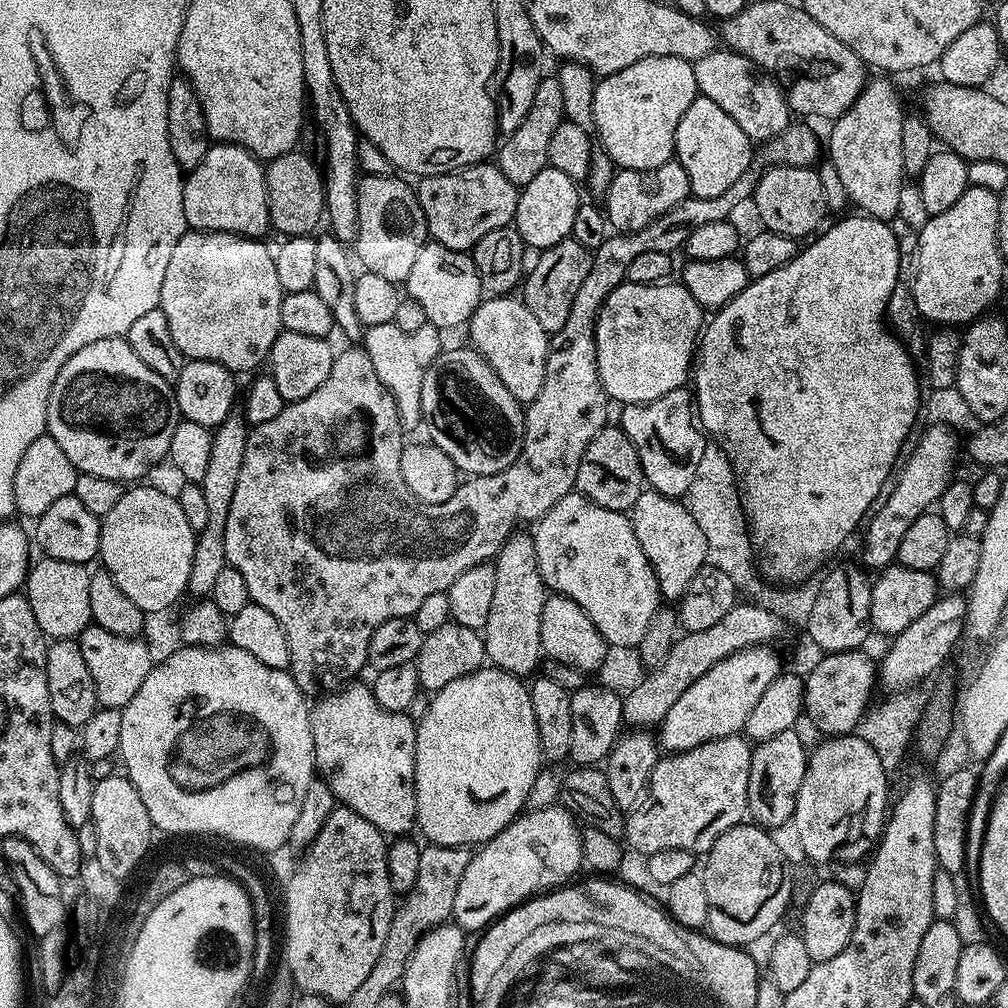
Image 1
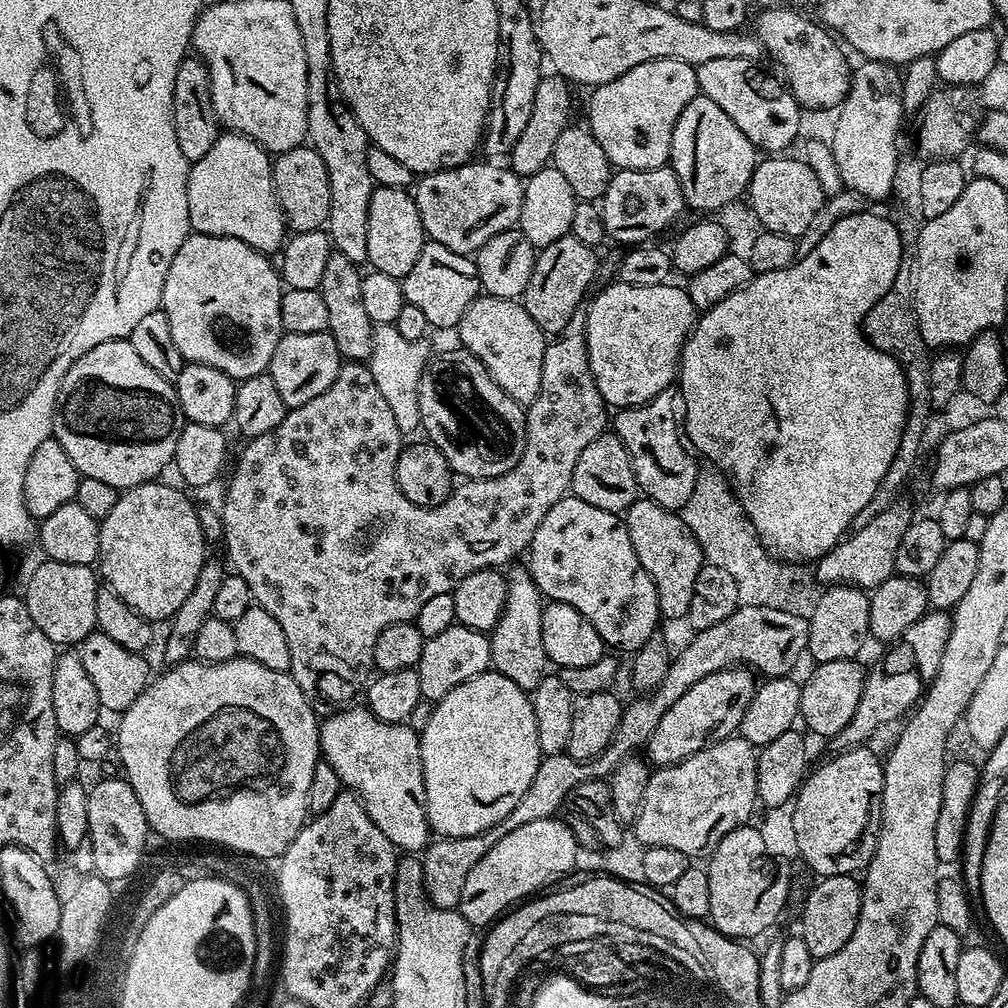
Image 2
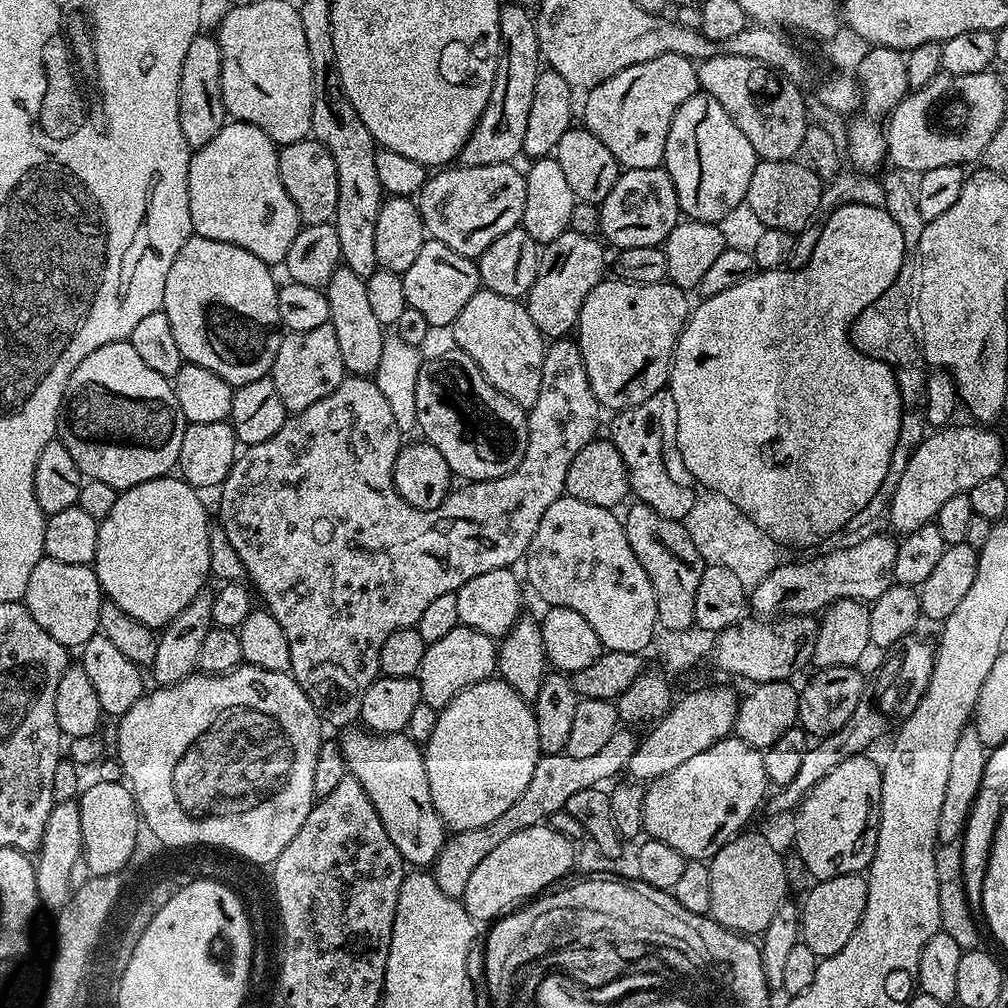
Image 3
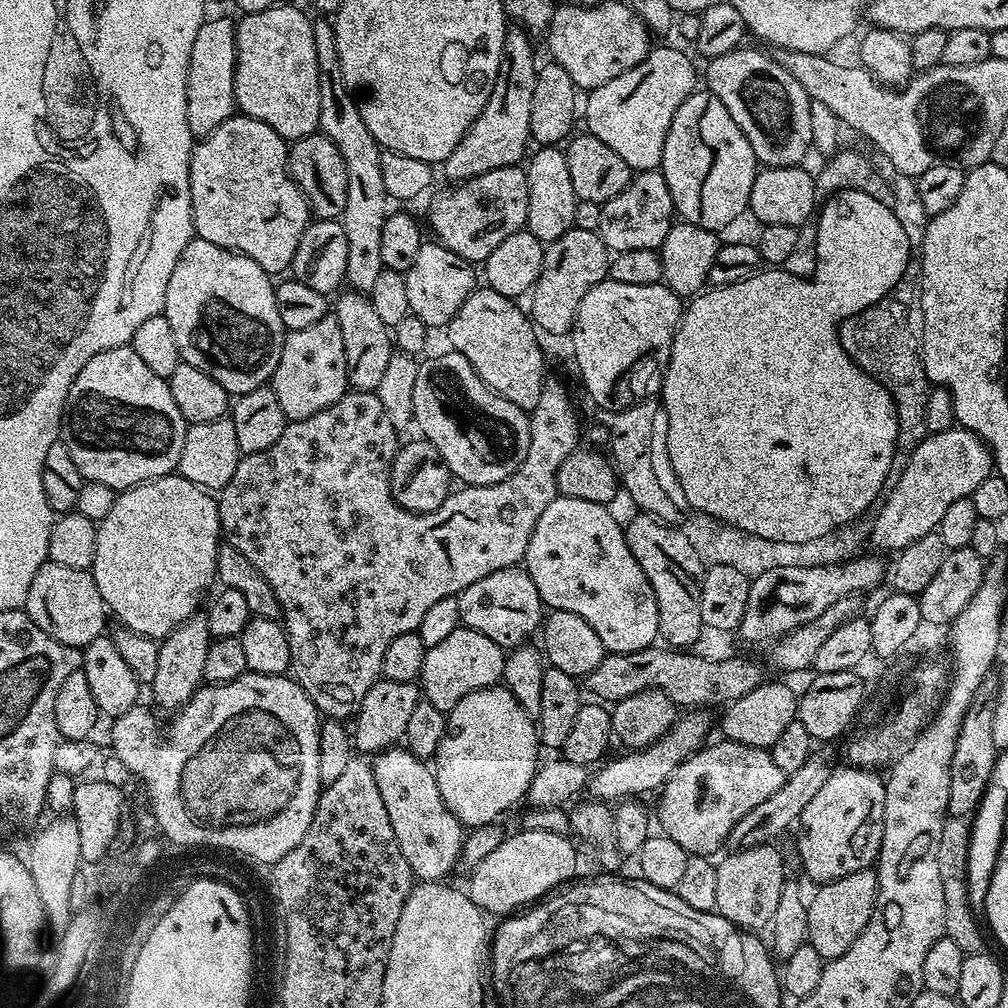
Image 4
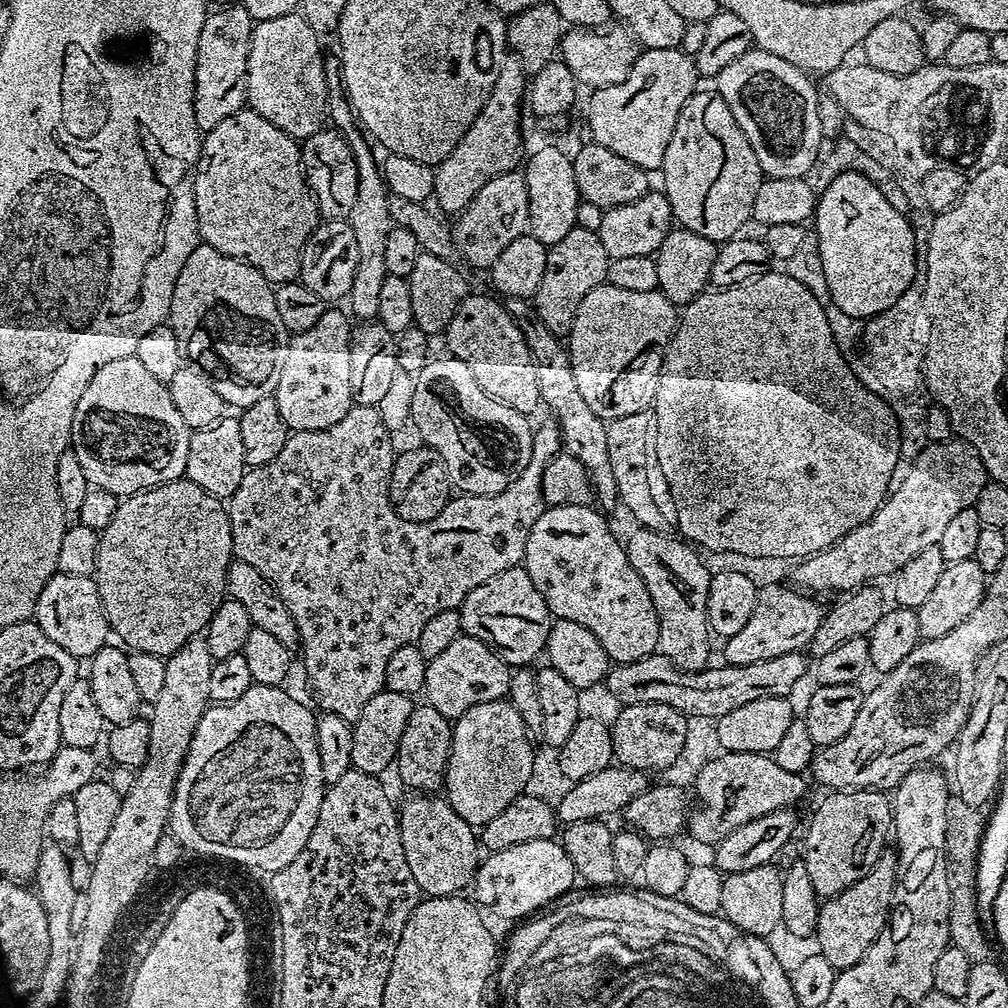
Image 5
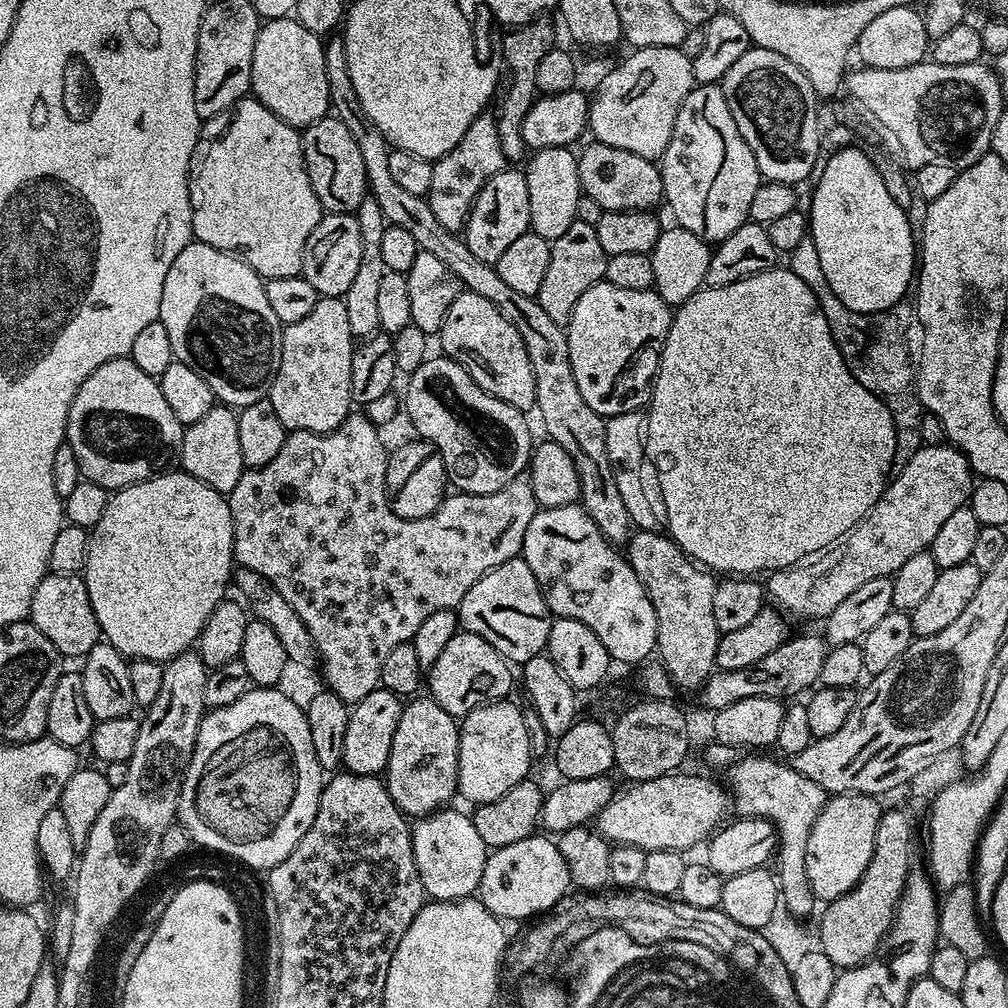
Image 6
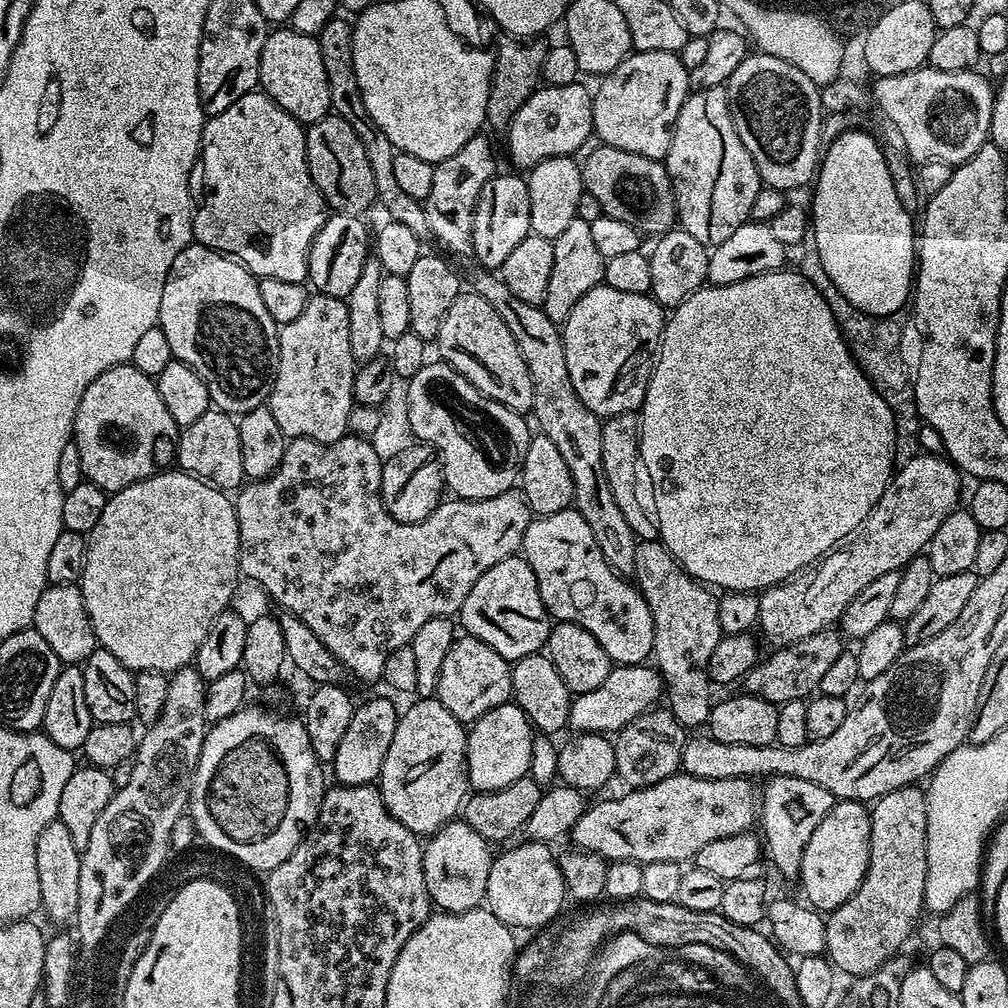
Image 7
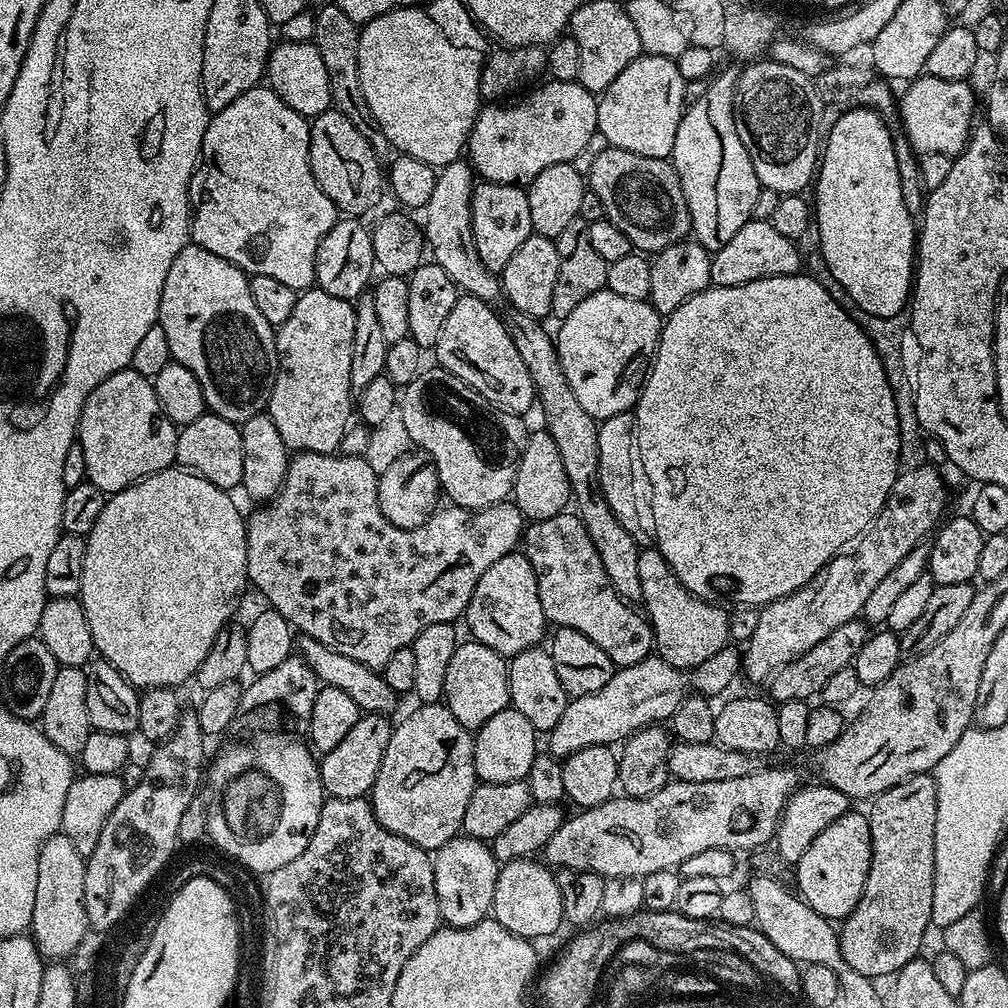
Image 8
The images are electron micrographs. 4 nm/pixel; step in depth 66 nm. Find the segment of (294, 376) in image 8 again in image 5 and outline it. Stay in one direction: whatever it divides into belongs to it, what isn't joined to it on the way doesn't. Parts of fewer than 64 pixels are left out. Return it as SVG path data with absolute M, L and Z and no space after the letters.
M325 307L314 326L289 339L286 358L274 377L274 397L285 426L292 432L320 430L332 426L351 410L354 397L350 390L350 342L353 325L347 311Z

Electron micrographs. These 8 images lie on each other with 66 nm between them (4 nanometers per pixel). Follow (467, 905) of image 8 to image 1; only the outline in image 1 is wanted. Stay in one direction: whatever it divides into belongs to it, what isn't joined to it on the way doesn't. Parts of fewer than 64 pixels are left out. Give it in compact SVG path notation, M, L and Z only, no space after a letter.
M352 682L341 692L336 692L333 696L328 696L325 700L320 700L311 709L312 717L312 737L314 738L314 758L316 759L315 771L318 773L319 779L325 780L330 786L330 790L336 795L337 801L343 807L354 810L358 814L362 814L362 818L366 818L366 822L374 825L378 831L383 832L388 838L404 838L409 835L408 831L416 828L416 787L414 786L414 754L416 753L416 725L417 721L413 720L407 712L391 712L382 706L378 706L378 702L374 698L371 687L367 683L356 684L360 682Z

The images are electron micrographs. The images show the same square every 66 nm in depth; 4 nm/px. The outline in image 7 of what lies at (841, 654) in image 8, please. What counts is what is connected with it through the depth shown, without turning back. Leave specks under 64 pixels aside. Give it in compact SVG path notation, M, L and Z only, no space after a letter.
M835 627L802 638L793 644L777 647L768 657L761 659L744 677L743 687L752 694L759 694L764 700L777 706L795 700L807 701L819 689L826 670L846 651L846 640Z

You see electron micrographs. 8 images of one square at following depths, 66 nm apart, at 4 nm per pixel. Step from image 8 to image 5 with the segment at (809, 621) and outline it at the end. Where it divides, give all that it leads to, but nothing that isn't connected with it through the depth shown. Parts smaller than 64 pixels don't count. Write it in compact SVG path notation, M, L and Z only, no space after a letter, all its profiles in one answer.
M959 438L929 443L905 468L908 469L905 470L904 477L902 472L870 519L862 522L854 531L848 532L842 540L836 541L823 552L801 559L793 572L791 569L790 578L792 576L791 581L797 587L804 590L817 588L820 592L843 594L853 588L859 588L865 582L875 581L875 576L887 577L889 574L894 574L914 554L918 554L918 550L924 550L931 544L939 544L942 534L946 531L946 525L950 523L950 518L954 518L958 510L973 507L978 490L982 490L982 486L989 483L988 472L982 466L982 458L978 458L976 451Z

